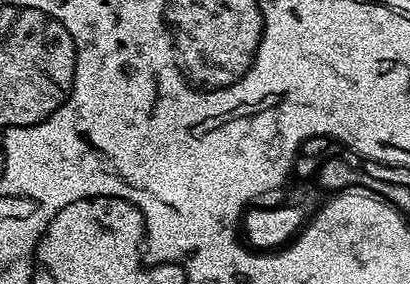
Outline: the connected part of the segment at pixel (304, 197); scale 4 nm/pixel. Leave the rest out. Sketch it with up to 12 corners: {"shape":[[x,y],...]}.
{"shape":[[329,131],[297,139],[273,187],[249,195],[233,243],[252,259],[293,251],[317,223]]}

